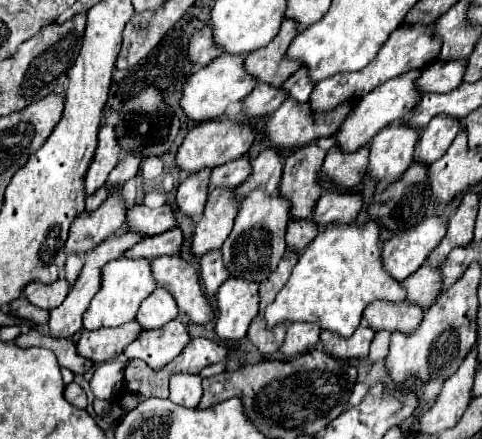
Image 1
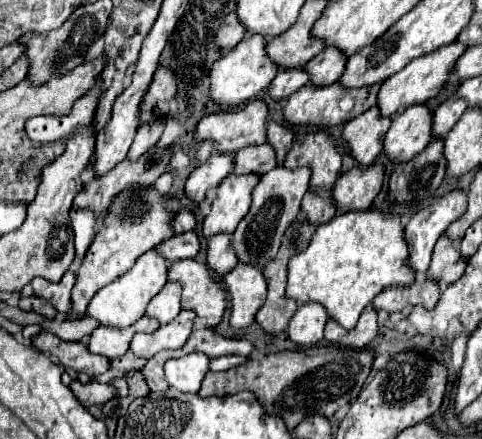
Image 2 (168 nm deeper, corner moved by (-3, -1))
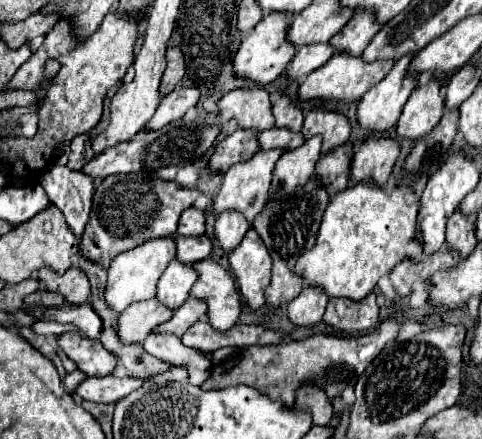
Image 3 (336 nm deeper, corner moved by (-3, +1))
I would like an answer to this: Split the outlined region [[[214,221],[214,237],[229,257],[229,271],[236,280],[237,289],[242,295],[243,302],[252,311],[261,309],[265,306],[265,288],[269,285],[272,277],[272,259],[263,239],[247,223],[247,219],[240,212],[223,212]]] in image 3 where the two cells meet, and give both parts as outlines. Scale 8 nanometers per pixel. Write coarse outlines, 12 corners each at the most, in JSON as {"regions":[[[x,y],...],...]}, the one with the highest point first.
{"regions":[[[223,212],[214,237],[227,255],[251,227],[243,214]],[[249,227],[228,254],[230,274],[250,310],[265,306],[272,259]]]}

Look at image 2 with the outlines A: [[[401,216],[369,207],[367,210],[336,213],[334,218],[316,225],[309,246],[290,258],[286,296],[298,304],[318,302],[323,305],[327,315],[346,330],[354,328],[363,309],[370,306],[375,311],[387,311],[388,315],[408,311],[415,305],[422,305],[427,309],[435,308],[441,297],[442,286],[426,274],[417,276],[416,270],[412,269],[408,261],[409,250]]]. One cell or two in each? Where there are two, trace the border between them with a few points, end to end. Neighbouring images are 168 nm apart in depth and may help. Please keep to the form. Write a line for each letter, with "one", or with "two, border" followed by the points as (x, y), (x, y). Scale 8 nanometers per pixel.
A: two, border (417, 276), (409, 285), (391, 285), (384, 288), (372, 300), (371, 305)

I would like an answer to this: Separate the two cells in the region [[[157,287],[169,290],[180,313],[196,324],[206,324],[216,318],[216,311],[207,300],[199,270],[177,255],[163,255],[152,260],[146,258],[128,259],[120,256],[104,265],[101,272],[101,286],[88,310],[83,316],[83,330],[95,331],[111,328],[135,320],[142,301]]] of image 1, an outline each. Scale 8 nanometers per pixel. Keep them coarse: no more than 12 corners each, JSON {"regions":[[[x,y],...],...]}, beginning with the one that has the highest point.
{"regions":[[[177,255],[150,260],[157,287],[196,324],[216,318],[199,270]],[[149,259],[106,263],[83,330],[135,320],[156,289]]]}

